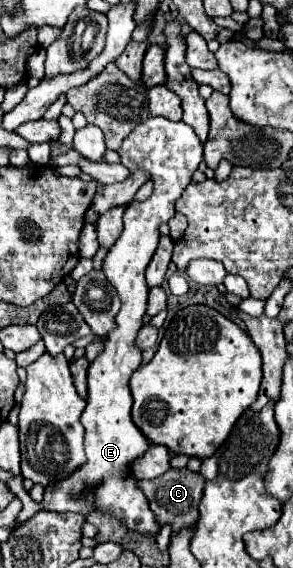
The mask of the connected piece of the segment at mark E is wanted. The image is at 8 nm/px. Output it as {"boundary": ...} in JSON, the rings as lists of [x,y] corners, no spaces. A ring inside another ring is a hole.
{"boundary":[[[149,118],[139,124],[121,144],[119,148],[121,164],[129,170],[147,170],[153,176],[153,196],[145,202],[131,202],[125,212],[123,234],[111,246],[103,272],[107,280],[115,286],[117,296],[121,300],[121,310],[115,316],[115,330],[111,330],[105,338],[105,350],[89,364],[89,396],[87,408],[81,416],[81,424],[85,426],[85,454],[87,464],[71,474],[67,480],[59,484],[51,484],[45,490],[43,502],[35,504],[35,510],[43,506],[43,510],[53,512],[81,512],[87,514],[91,508],[99,508],[101,512],[111,512],[115,518],[125,522],[131,530],[137,532],[159,532],[155,524],[155,516],[147,506],[147,498],[135,486],[137,480],[129,476],[131,460],[145,454],[151,446],[147,438],[139,432],[139,428],[131,420],[131,390],[129,378],[141,366],[143,352],[135,346],[135,338],[139,328],[143,326],[143,316],[147,312],[147,282],[145,268],[155,254],[155,246],[159,242],[159,224],[167,222],[175,214],[175,200],[191,182],[193,172],[203,160],[203,144],[191,130],[191,126],[183,122],[171,122],[167,118]],[[83,482],[97,482],[93,490],[87,490]],[[55,490],[55,492],[53,492]],[[87,494],[87,496],[81,496]]]}

